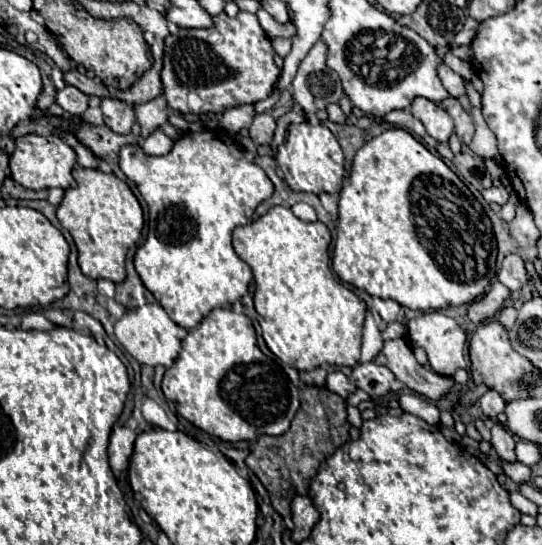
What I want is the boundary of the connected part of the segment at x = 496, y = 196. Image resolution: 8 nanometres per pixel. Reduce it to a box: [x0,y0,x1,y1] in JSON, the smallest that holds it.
[482,186,510,206]

